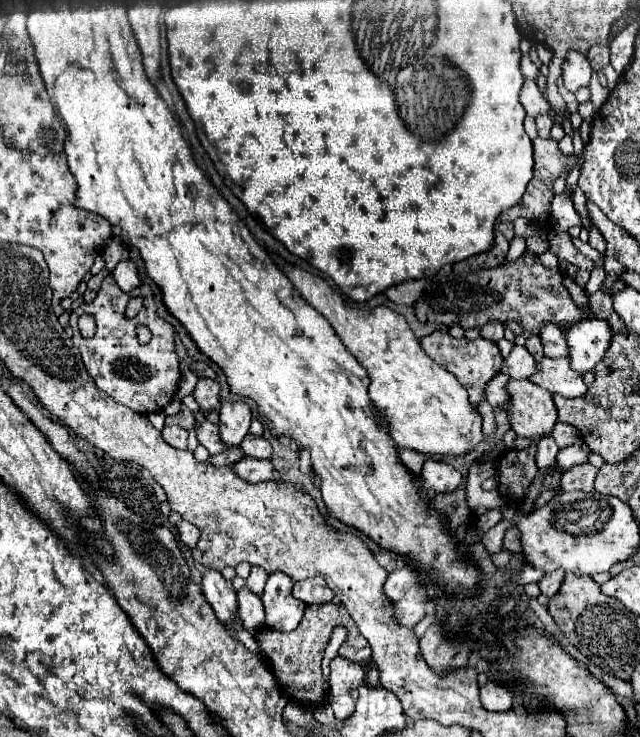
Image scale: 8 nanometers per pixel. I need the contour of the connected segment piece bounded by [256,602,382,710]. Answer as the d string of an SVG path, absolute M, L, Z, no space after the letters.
M310 604L306 606L306 612L304 612L304 618L302 622L298 624L296 630L292 632L278 632L274 628L268 628L268 626L262 626L256 634L256 640L258 640L258 646L262 648L262 654L266 654L266 662L276 678L276 682L280 684L282 688L282 694L286 696L288 702L294 702L296 706L302 706L302 708L318 708L318 706L324 706L326 702L326 694L328 694L328 680L324 678L322 674L322 656L324 656L324 648L332 636L332 630L336 626L342 626L348 630L348 640L340 646L340 656L350 660L350 662L368 662L368 684L370 688L382 688L380 684L380 674L378 674L378 666L374 664L372 660L372 650L366 642L366 638L358 632L358 628L354 626L354 620L348 616L348 612L344 610L342 604Z

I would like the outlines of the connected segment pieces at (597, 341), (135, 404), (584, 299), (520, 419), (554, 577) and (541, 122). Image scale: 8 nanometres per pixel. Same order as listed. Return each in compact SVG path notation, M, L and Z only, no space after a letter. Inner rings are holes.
M590 318L580 320L566 332L566 340L570 344L570 364L572 368L584 376L586 372L594 372L594 368L604 360L614 330L608 320Z
M106 276L98 290L98 296L90 304L84 302L76 310L72 310L70 326L74 328L72 342L80 350L84 366L94 378L96 386L110 398L114 398L118 404L140 414L150 414L156 410L164 410L164 406L172 402L180 380L180 360L176 354L174 326L158 316L154 292L148 284L142 284L142 296L144 296L142 312L134 318L128 318L126 304L132 298L132 294L120 290L114 278ZM82 314L92 314L96 318L98 330L92 338L84 338L78 330L78 318ZM138 324L146 324L152 332L152 340L146 346L138 344L136 340Z
M564 276L564 286L568 288L568 292L572 294L574 302L576 302L580 308L586 308L586 306L588 306L588 296L586 296L584 288L580 288L580 286L578 286L572 278L568 278L568 276Z
M510 380L506 388L510 394L508 414L512 430L534 442L542 440L542 436L550 436L558 422L552 394L530 380Z
M552 572L552 574L546 574L540 582L538 582L538 586L540 586L540 592L542 594L546 594L548 598L550 596L554 596L556 592L558 592L558 588L560 588L560 584L562 584L562 578L564 578L564 572Z
M536 116L536 126L538 126L538 136L540 138L550 138L550 130L554 126L550 116Z

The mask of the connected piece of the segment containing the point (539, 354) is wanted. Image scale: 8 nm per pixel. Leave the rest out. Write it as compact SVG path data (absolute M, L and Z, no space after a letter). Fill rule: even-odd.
M530 336L528 340L526 340L526 348L530 350L530 354L534 356L534 360L536 362L540 362L542 358L544 358L544 352L542 352L542 340L540 340L540 336Z

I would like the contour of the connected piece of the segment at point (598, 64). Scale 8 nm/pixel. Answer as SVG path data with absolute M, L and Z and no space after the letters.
M596 44L594 48L590 48L590 52L586 56L588 56L594 70L602 70L606 64L610 64L610 48L608 48L608 44Z

